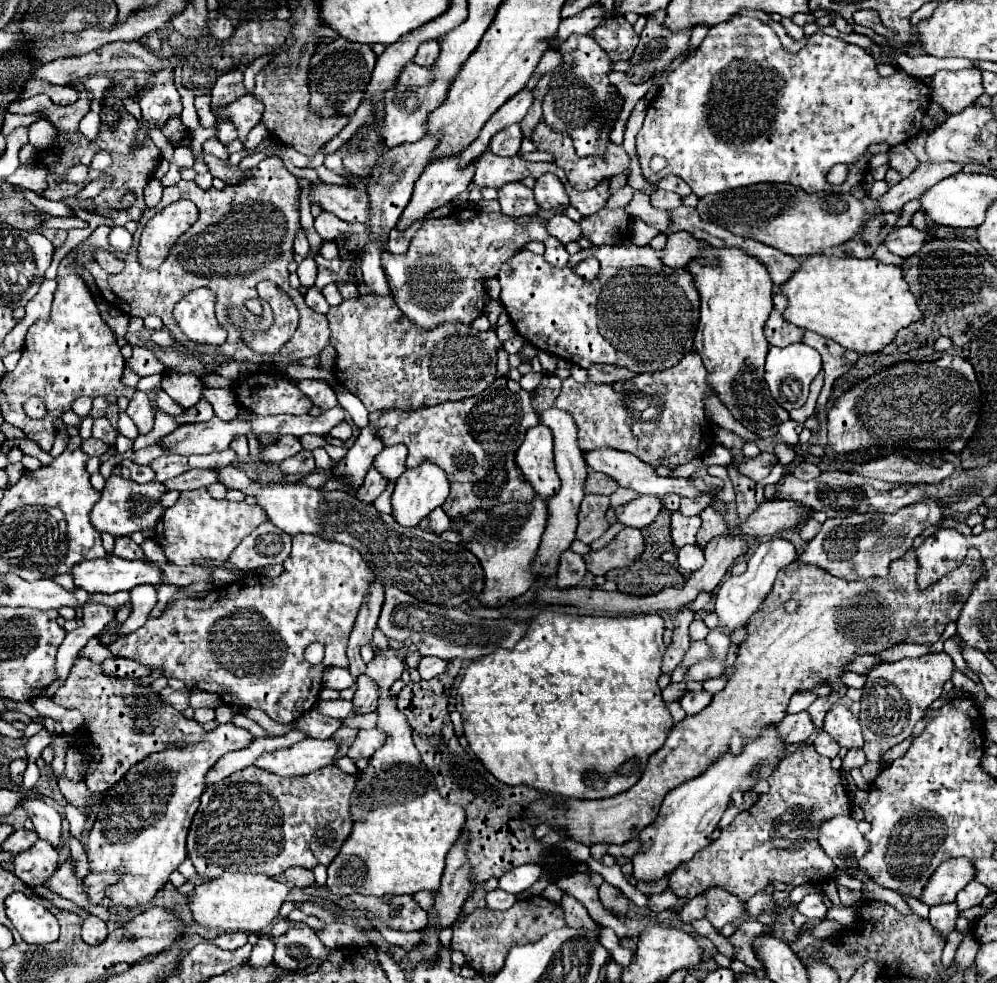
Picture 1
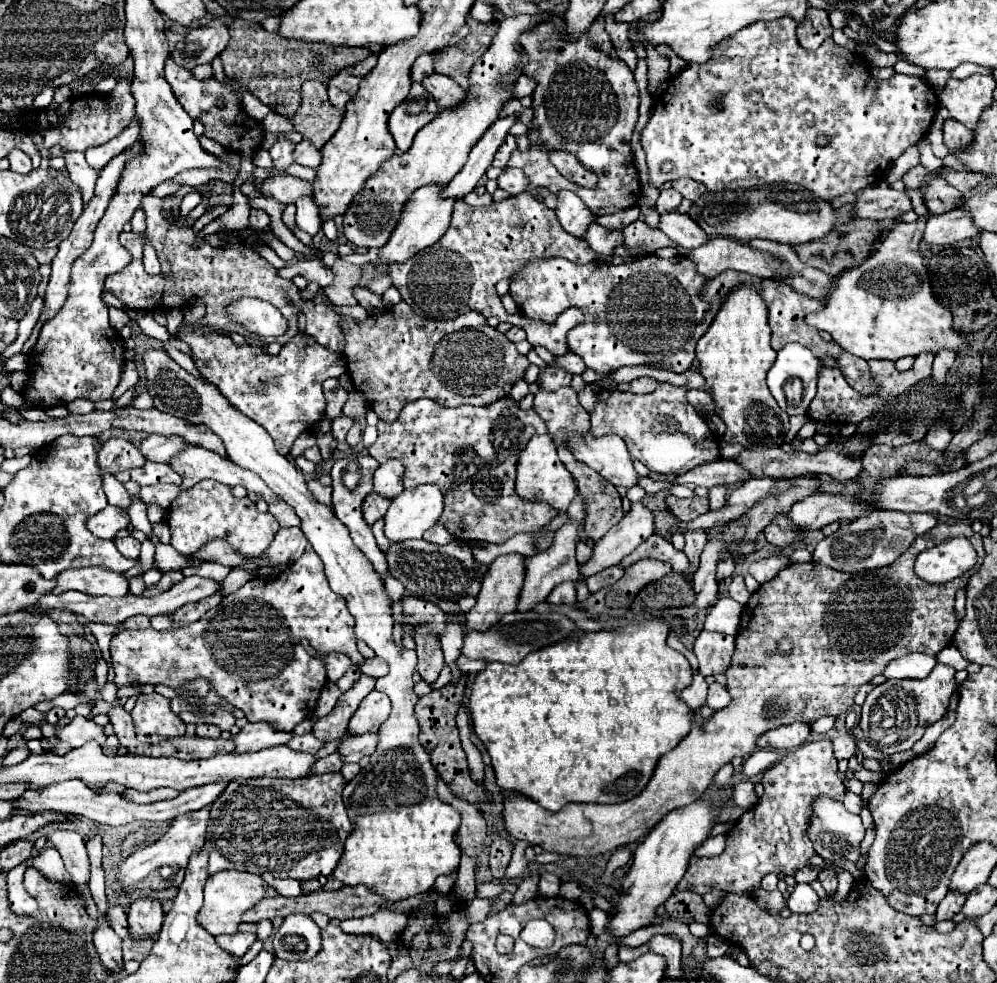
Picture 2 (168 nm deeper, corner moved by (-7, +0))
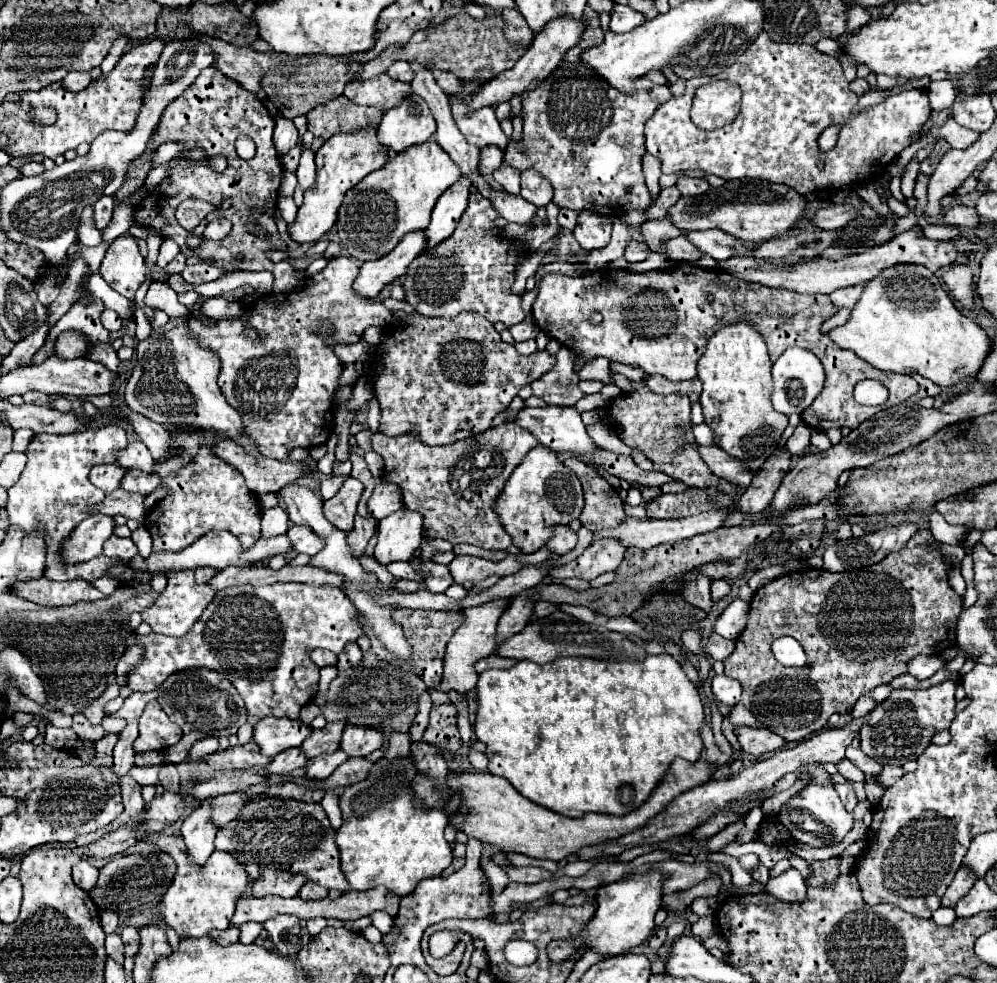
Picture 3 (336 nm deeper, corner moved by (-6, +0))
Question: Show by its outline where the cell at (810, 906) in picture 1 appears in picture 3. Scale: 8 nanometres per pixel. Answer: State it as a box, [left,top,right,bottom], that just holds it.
[766,868,806,902]

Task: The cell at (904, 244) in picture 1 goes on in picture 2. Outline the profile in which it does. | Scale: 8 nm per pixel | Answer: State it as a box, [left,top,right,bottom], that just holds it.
[921,210,981,246]

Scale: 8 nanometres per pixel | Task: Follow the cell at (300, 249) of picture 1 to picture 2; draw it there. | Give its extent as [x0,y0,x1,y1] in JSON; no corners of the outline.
[297,200,321,236]

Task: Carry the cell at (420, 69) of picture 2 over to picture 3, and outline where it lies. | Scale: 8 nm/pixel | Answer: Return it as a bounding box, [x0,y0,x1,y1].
[386,62,414,82]

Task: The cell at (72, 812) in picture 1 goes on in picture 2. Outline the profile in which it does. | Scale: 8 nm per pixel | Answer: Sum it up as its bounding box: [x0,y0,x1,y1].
[107,906,129,938]

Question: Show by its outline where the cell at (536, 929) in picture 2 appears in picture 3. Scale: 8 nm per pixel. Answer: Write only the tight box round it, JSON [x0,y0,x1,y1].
[546,872,662,964]

